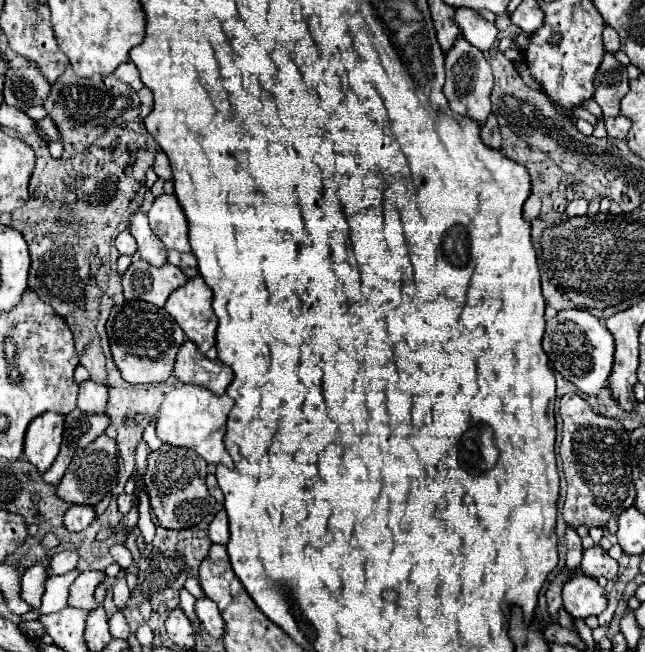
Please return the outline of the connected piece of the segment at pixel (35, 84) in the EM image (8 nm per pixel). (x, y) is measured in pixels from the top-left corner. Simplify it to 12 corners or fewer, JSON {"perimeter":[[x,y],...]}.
{"perimeter":[[36,66],[4,74],[6,104],[26,110],[42,104],[50,84]]}

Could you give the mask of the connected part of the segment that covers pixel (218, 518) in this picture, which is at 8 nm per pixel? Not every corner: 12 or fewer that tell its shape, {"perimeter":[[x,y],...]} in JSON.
{"perimeter":[[224,510],[214,516],[208,536],[214,544],[226,544],[228,516]]}

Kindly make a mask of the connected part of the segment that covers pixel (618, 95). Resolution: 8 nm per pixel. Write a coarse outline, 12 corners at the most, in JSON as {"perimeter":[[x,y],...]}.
{"perimeter":[[610,52],[596,72],[594,100],[620,114],[628,74]]}

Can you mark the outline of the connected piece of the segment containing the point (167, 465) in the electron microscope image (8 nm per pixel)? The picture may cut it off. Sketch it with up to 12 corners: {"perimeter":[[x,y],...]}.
{"perimeter":[[162,444],[144,476],[162,528],[196,526],[214,510],[206,460]]}

